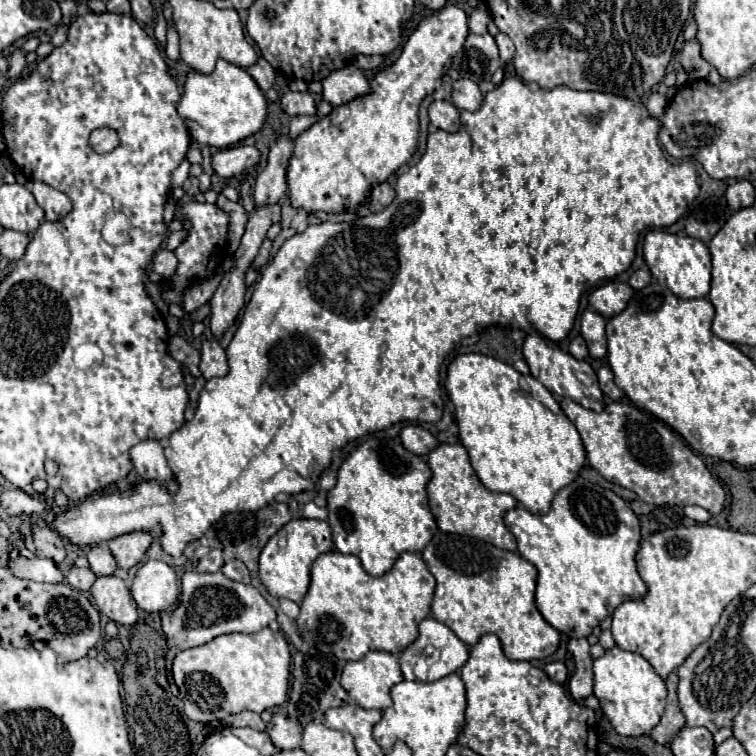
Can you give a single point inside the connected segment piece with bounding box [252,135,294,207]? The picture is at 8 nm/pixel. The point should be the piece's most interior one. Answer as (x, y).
(271, 185)

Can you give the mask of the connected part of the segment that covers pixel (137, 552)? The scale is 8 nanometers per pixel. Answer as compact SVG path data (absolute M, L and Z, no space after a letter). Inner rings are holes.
M138 531L138 533L128 533L128 535L120 535L112 541L108 541L108 549L112 551L118 567L122 569L132 569L136 563L140 563L140 559L144 557L146 549L152 543L152 535Z

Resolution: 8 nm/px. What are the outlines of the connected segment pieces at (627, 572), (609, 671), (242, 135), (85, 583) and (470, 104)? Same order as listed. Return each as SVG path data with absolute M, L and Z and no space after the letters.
M576 477L570 485L562 487L554 495L552 509L546 515L532 515L524 507L514 507L506 511L504 523L516 537L518 553L538 569L538 611L556 631L568 635L570 639L588 637L594 627L598 627L606 617L610 617L622 601L640 599L648 591L636 571L636 551L640 545L638 517L630 509L630 503L610 489Z
M612 647L602 657L594 659L594 695L616 733L626 737L638 737L652 731L652 727L660 721L660 711L664 711L662 677L656 675L642 655L620 647Z
M218 61L212 75L190 71L178 101L178 113L184 119L190 135L200 145L226 149L262 129L266 119L266 97L246 69L228 61Z
M72 567L68 573L68 583L78 589L78 591L88 591L92 587L92 583L96 581L96 575L90 569L80 569L80 567Z
M458 79L454 81L454 91L452 91L452 103L460 111L476 111L482 105L482 91L478 85L470 79Z

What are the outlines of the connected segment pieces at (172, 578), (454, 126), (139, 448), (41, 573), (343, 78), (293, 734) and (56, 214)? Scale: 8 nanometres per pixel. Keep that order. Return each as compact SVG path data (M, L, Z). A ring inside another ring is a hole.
M146 561L132 579L132 597L144 611L166 611L178 599L178 579L164 561Z
M434 101L428 109L430 123L436 129L454 133L460 129L460 111L450 101Z
M144 439L138 445L134 445L130 449L130 459L132 459L134 469L138 471L138 475L142 479L156 479L156 481L164 483L166 487L172 487L172 471L168 471L168 463L166 463L166 457L164 457L164 449L162 449L162 445L156 439Z
M16 557L10 559L8 569L20 577L20 579L30 579L30 581L42 581L42 583L60 583L64 577L60 569L50 561L50 559L40 559L40 557Z
M346 65L338 71L332 71L328 77L322 79L322 99L328 101L332 107L348 103L356 95L366 95L368 91L370 91L368 79L354 65Z
M274 713L272 721L268 723L268 735L272 739L272 743L278 749L292 749L292 747L300 747L300 739L302 739L302 727L292 721L288 715L282 713Z
M28 181L26 187L36 197L38 205L44 209L46 221L58 221L72 209L72 201L66 193L56 191L42 181Z

